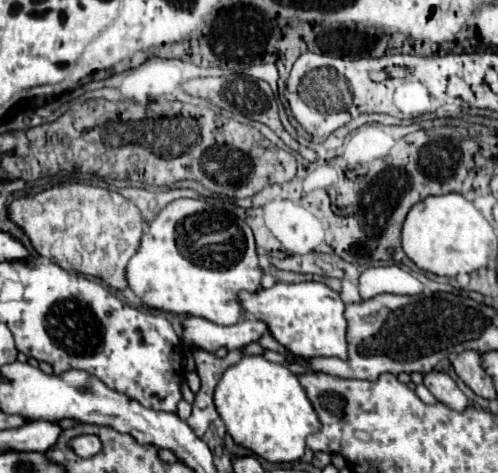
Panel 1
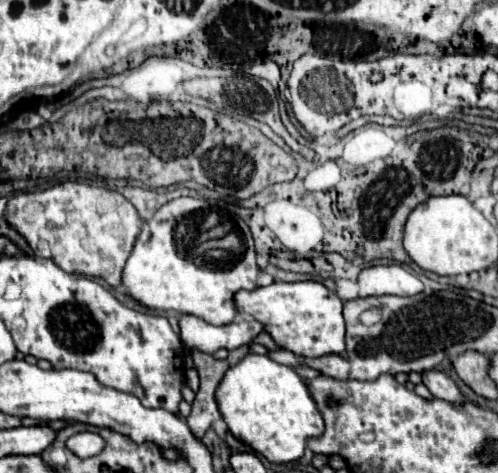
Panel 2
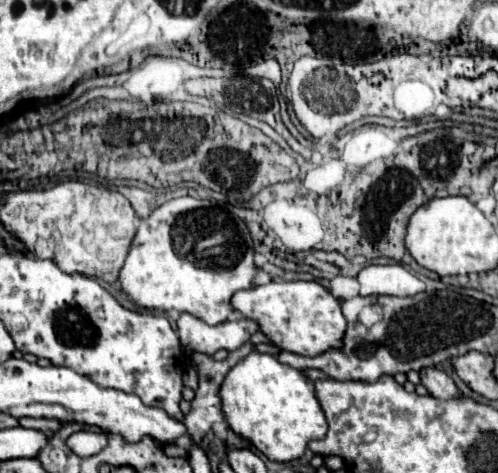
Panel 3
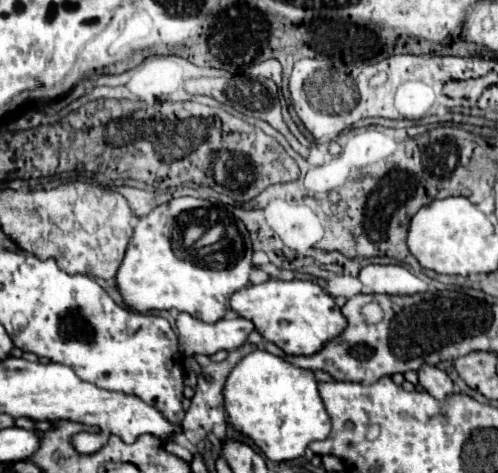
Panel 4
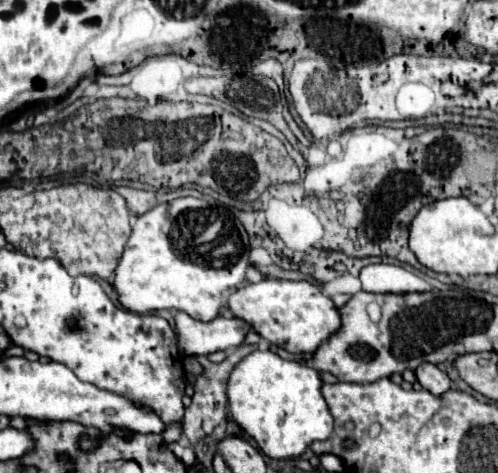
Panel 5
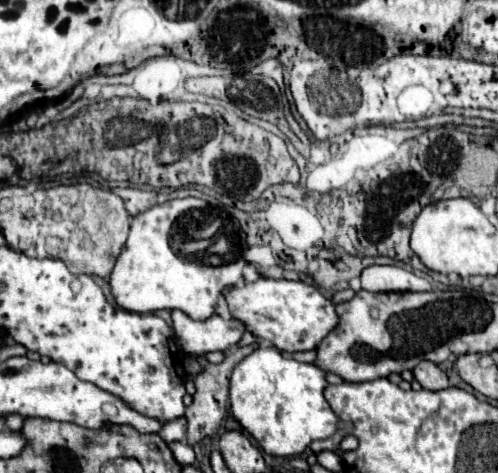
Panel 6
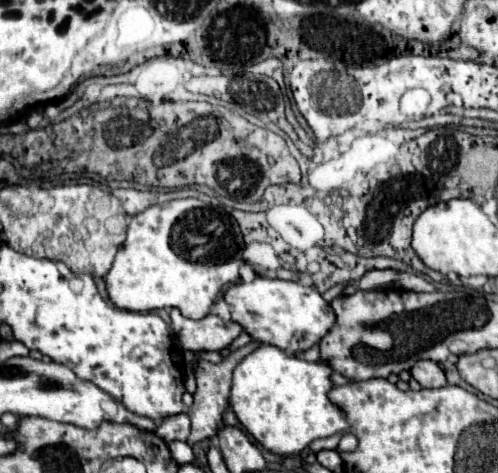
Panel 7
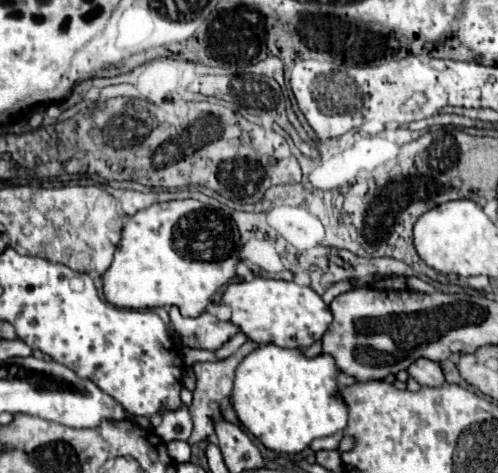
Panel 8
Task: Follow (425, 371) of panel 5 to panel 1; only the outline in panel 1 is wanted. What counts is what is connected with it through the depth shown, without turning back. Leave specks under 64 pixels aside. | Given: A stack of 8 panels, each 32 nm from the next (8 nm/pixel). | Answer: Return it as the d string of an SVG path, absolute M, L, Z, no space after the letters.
M428 372L424 374L424 386L438 398L438 402L446 404L452 410L462 412L470 406L464 392L456 386L456 382L444 372Z

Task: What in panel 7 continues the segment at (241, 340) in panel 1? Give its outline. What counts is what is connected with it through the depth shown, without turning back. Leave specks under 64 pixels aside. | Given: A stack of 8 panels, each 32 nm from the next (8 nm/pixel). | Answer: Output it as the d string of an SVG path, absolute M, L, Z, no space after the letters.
M170 310L172 332L178 338L178 344L190 352L206 352L206 350L224 350L228 348L242 332L240 324L234 320L224 322L222 318L210 314L202 320L192 320L180 314L180 310Z

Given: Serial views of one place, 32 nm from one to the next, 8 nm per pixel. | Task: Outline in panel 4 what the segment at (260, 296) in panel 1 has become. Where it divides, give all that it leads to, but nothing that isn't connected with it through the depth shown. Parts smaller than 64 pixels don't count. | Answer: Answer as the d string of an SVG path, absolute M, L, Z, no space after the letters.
M268 280L264 284L254 284L242 288L230 296L230 306L242 318L254 322L256 330L268 340L280 346L286 354L312 356L324 348L324 344L332 342L346 328L346 320L334 302L334 298L322 290L316 282L284 282L284 280Z

